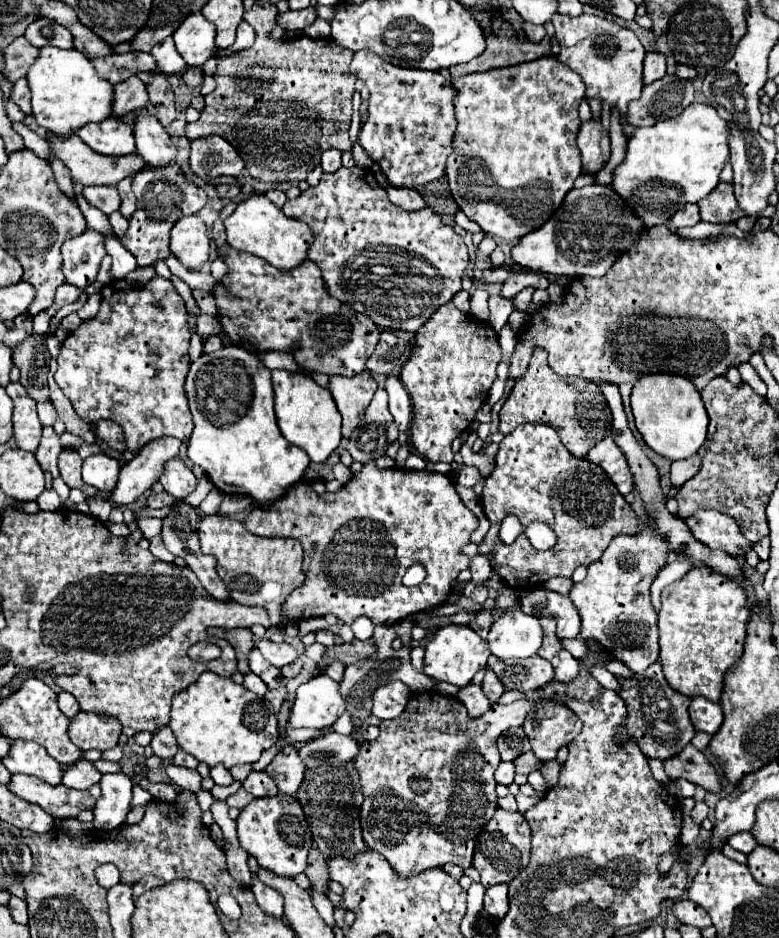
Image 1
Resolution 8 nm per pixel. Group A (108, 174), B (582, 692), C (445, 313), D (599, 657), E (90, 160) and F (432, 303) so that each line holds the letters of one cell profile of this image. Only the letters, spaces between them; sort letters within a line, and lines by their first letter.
A E
B D
C
F

